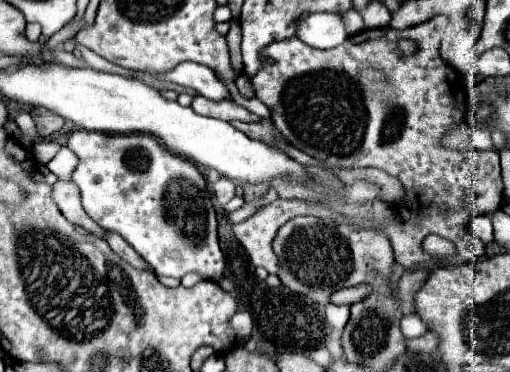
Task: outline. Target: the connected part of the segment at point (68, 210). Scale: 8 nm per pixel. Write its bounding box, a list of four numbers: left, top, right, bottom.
[53,181,107,239]

